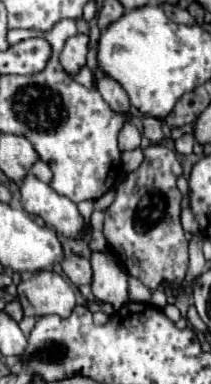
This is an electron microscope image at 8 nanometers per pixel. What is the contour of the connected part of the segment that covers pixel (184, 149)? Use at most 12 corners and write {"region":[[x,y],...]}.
{"region":[[193,135],[175,139],[175,149],[181,155],[193,153]]}

